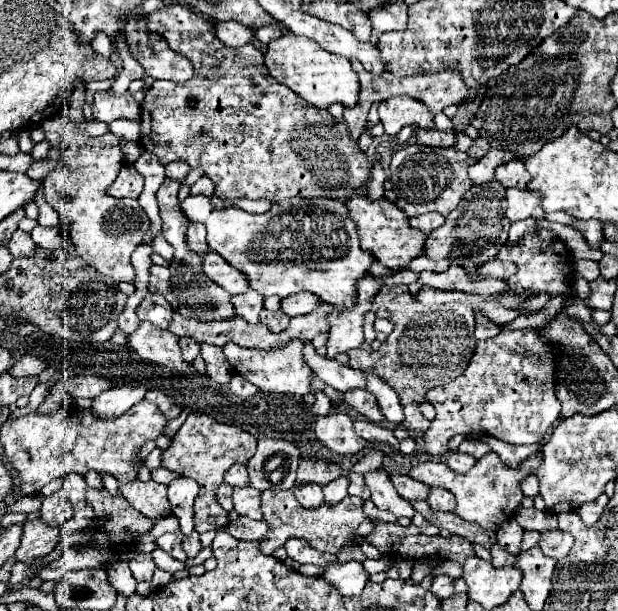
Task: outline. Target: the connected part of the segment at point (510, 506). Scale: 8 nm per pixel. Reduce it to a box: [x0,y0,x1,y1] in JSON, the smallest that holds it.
[409,451,541,529]

